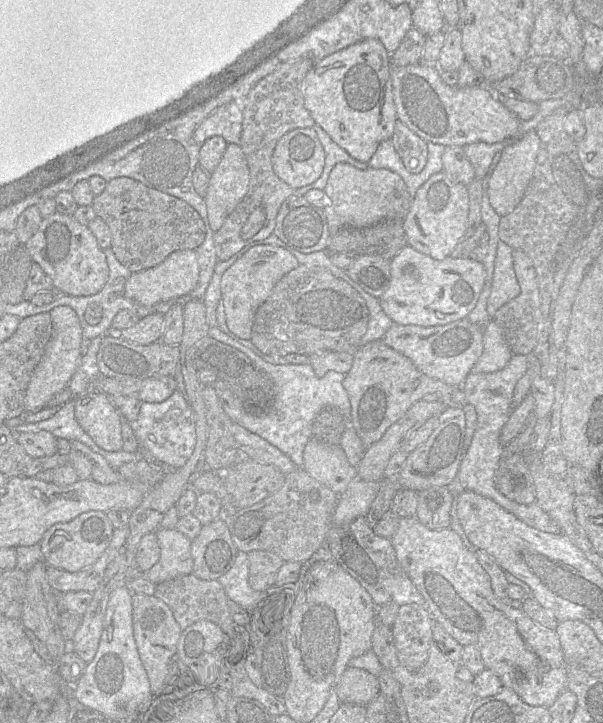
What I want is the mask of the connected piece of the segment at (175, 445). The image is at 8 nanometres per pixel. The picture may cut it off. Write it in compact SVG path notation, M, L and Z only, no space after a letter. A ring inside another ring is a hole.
M179 390L162 402L142 402L138 418L132 425L139 446L146 448L166 469L183 466L193 452L196 442L194 413Z

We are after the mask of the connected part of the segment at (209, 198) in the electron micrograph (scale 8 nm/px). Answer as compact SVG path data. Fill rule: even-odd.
M230 143L213 172L204 197L207 217L213 232L218 231L230 213L245 196L249 185L249 169L238 144Z

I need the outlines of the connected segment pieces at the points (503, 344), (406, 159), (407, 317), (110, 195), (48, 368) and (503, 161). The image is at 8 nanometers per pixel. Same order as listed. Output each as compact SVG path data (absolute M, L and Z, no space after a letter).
M490 319L483 327L482 354L470 373L493 373L503 369L510 361L511 352L502 329Z
M397 119L390 140L408 172L423 170L427 162L427 143L423 139Z
M406 245L390 261L390 280L387 289L379 297L380 306L394 324L422 327L446 325L469 315L478 301L484 282L485 268L481 262L451 256L435 260Z
M128 177L114 178L107 182L103 192L94 197L91 205L111 232L111 249L118 261L132 273L160 265L171 253L197 249L205 239L205 226L197 211L185 201L150 188Z
M58 306L50 311L50 316L52 336L34 370L24 398L25 411L31 413L37 413L46 408L53 397L68 386L82 356L80 352L83 339L82 327L75 311L67 306Z
M531 130L516 138L501 151L501 158L488 181L489 202L499 216L512 213L521 202L533 175L539 147L540 139L535 130Z

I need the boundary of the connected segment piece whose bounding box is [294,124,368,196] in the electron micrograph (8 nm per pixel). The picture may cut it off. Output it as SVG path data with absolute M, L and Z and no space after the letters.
M314 124L312 129L315 131L325 153L324 167L320 177L315 182L294 190L294 195L296 196L304 196L310 189L324 190L329 174L337 163L347 163L357 169L368 168L366 162L355 160L344 149L338 146L319 125Z

